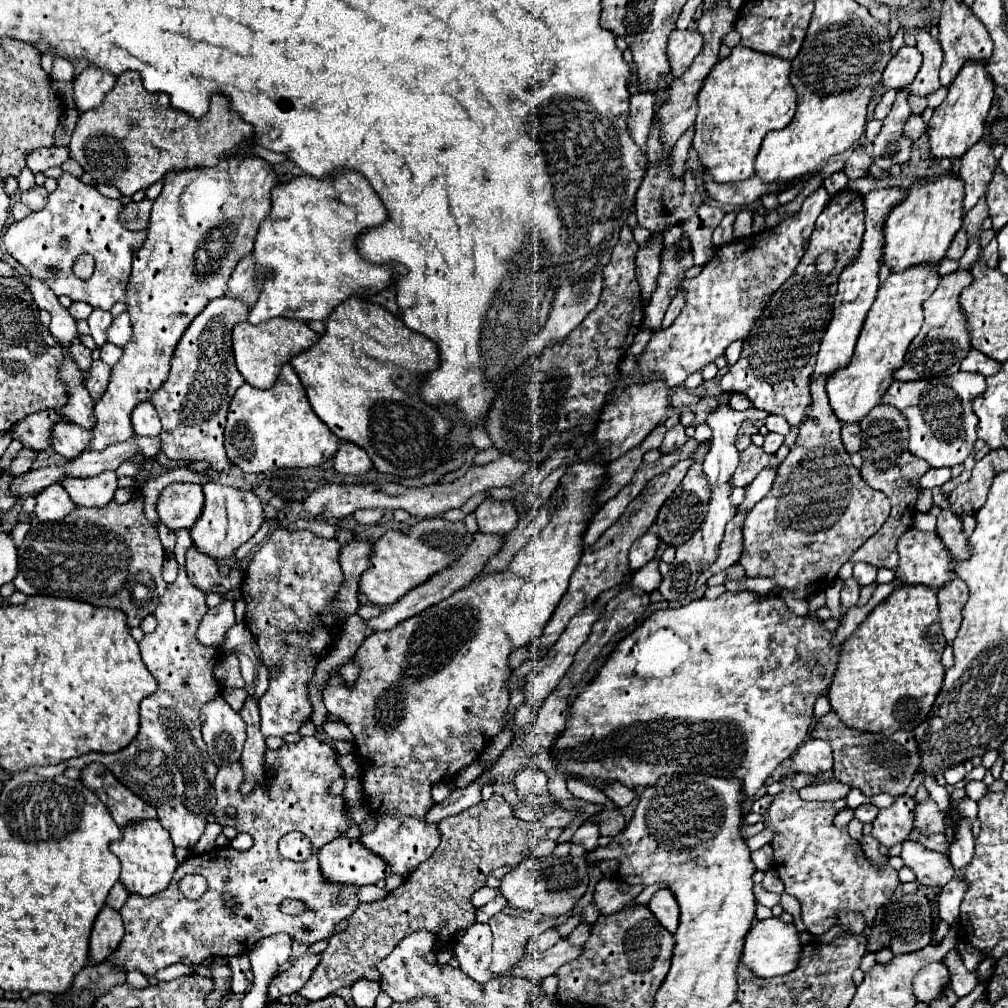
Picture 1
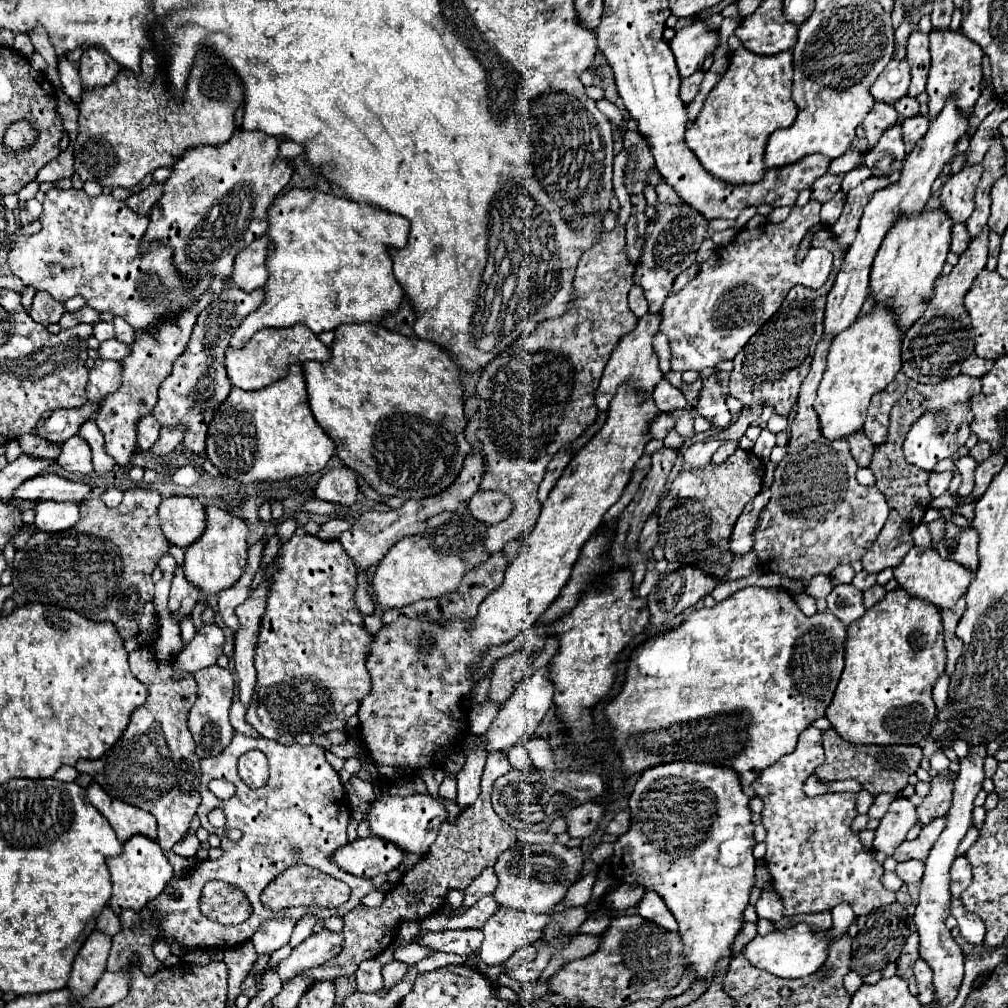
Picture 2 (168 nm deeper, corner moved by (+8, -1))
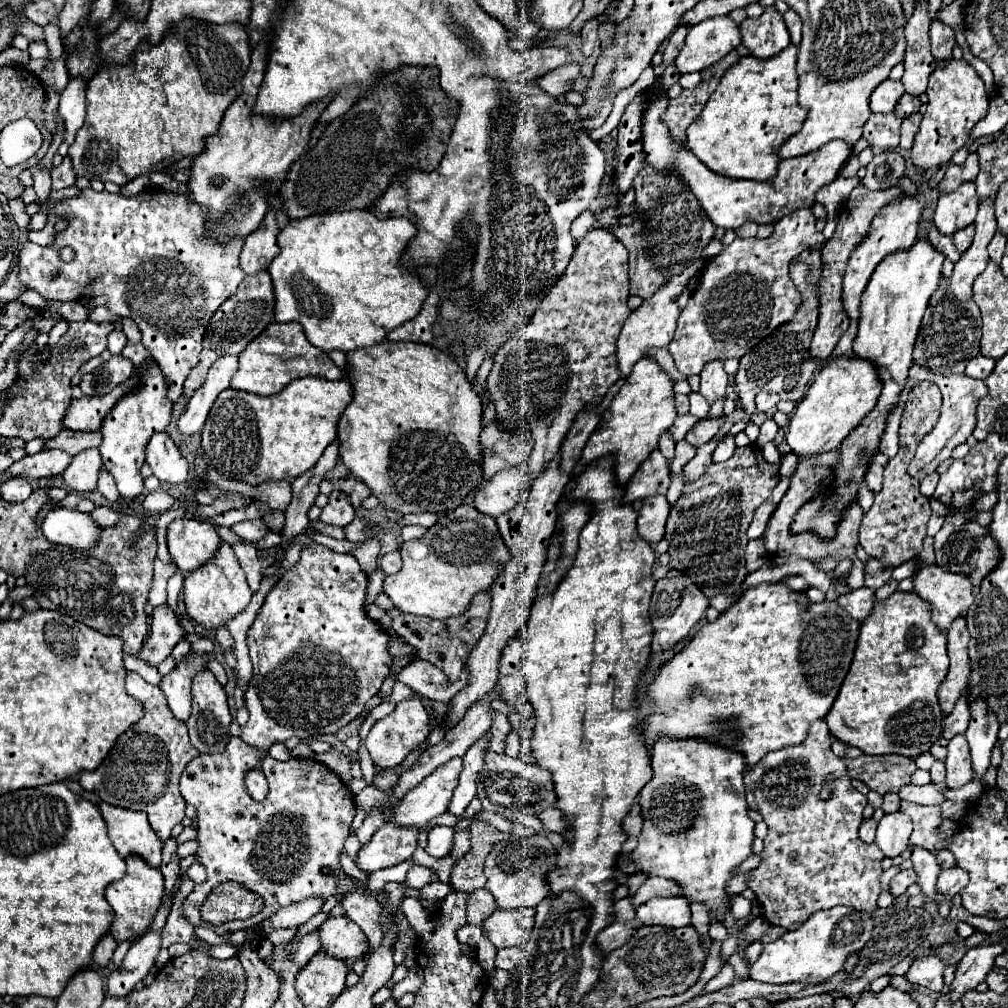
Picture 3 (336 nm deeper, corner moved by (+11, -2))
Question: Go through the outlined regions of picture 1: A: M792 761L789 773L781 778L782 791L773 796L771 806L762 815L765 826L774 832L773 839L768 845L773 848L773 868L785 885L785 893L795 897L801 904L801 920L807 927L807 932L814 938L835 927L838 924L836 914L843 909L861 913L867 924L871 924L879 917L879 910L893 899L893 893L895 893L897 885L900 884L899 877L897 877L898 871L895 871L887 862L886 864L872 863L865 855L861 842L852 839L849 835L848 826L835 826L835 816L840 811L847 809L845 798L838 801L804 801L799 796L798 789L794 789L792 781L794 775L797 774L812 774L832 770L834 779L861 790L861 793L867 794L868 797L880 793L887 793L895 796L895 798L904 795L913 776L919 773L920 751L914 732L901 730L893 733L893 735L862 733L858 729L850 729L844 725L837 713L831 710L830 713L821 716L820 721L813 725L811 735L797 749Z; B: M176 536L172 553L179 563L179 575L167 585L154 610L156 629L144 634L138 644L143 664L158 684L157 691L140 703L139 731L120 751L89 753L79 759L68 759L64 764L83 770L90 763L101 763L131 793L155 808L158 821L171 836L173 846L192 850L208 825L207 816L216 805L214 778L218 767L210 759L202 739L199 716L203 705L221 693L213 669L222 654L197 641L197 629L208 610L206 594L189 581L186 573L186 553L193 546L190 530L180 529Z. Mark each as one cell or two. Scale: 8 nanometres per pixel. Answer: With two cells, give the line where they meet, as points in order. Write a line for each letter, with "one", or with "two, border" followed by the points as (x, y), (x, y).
A: two, border (811, 736), (824, 738), (830, 745), (833, 760), (832, 769)
B: one

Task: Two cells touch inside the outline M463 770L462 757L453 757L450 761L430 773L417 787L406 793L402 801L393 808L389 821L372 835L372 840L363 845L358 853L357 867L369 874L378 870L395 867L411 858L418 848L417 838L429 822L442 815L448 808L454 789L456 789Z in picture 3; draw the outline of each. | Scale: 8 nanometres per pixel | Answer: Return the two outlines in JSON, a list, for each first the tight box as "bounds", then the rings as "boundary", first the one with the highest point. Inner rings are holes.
[{"bounds":[389,757,463,831],"boundary":[[[453,757],[450,761],[430,773],[417,787],[406,793],[402,801],[393,808],[389,821],[402,826],[417,827],[419,831],[427,828],[429,822],[442,815],[448,808],[454,789],[456,789],[463,770],[462,757]]]},{"bounds":[355,822,419,874],"boundary":[[[385,822],[373,833],[372,840],[361,847],[355,865],[372,874],[409,860],[418,848],[419,832],[417,827]]]}]

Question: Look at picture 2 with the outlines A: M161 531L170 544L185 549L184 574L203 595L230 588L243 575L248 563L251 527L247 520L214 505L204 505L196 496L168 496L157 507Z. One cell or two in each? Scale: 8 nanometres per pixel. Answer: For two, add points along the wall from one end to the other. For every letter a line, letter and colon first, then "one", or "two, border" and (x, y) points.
A: two, border (205, 506), (204, 529), (198, 537), (183, 548)

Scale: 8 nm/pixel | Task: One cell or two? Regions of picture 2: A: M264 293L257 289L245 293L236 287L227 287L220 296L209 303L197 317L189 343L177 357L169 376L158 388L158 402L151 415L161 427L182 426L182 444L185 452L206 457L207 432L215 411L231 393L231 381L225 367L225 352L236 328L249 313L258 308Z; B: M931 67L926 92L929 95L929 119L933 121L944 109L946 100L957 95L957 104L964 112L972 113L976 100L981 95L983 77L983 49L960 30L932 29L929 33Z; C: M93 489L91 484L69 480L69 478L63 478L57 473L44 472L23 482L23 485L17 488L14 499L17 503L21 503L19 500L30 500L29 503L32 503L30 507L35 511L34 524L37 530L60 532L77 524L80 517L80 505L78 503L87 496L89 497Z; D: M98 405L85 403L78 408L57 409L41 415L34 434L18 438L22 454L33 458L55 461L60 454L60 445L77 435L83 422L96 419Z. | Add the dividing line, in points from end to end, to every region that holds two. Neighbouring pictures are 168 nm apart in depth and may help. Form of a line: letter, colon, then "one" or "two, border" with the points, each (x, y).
A: one
B: one
C: two, border (32, 503), (38, 499), (68, 500), (77, 503)
D: two, border (35, 432), (39, 437), (59, 445)

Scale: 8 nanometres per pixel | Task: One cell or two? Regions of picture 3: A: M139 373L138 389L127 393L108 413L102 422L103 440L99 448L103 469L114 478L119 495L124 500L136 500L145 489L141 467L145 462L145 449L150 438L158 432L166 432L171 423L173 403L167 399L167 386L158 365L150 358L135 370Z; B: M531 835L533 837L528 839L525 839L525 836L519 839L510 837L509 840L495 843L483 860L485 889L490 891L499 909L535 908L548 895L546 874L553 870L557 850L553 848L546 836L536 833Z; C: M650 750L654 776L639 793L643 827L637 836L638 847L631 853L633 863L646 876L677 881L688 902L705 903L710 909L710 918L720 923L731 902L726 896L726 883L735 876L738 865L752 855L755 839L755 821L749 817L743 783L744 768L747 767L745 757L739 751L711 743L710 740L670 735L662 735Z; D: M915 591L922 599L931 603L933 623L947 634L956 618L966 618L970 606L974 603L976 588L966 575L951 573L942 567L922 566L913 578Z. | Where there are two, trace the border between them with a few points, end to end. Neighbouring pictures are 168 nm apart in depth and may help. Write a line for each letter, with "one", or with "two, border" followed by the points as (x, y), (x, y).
A: one
B: one
C: one
D: one

